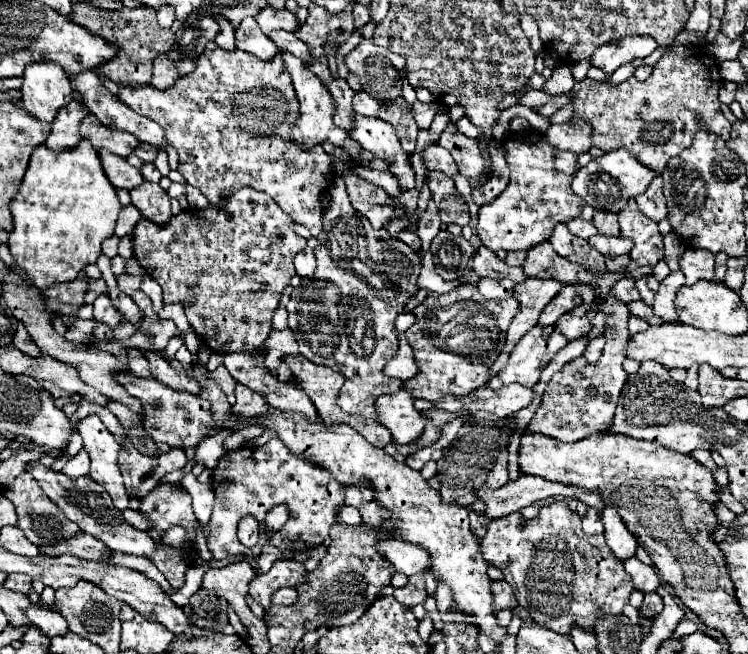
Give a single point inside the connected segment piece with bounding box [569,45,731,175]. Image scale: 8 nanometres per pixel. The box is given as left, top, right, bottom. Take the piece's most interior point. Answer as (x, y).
(655, 119)

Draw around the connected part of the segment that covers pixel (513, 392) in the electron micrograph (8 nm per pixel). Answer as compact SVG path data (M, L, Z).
M519 383L513 385L503 385L499 391L491 387L483 387L467 395L465 399L443 399L441 403L429 403L431 407L435 405L437 409L443 411L457 411L457 409L471 409L471 411L491 411L499 417L513 415L515 411L527 407L533 401L535 393L529 387L523 387Z

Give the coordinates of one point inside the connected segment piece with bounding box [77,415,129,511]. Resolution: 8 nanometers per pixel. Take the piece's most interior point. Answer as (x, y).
(102, 447)

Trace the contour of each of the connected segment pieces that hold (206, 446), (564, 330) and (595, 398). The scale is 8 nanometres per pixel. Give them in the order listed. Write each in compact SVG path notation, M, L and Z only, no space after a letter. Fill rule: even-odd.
M221 430L216 435L201 441L197 446L195 458L188 461L182 471L184 473L191 472L193 466L198 462L204 463L209 469L217 467L219 459L225 454L223 442L232 433L232 430Z
M579 305L579 307L575 307L573 311L561 315L561 319L557 319L555 327L557 327L557 329L561 331L561 335L565 335L567 339L577 339L577 337L581 337L583 333L591 331L591 327L593 327L585 313L587 313L587 307Z
M605 295L605 299L601 301L601 309L607 313L604 333L608 339L599 361L587 363L585 357L577 357L569 361L561 371L557 371L553 379L547 383L547 389L541 397L541 405L527 427L529 431L545 433L559 441L579 441L589 437L591 433L607 431L617 407L619 393L629 377L629 373L623 369L623 353L629 341L629 309L625 303L613 299L611 295Z

